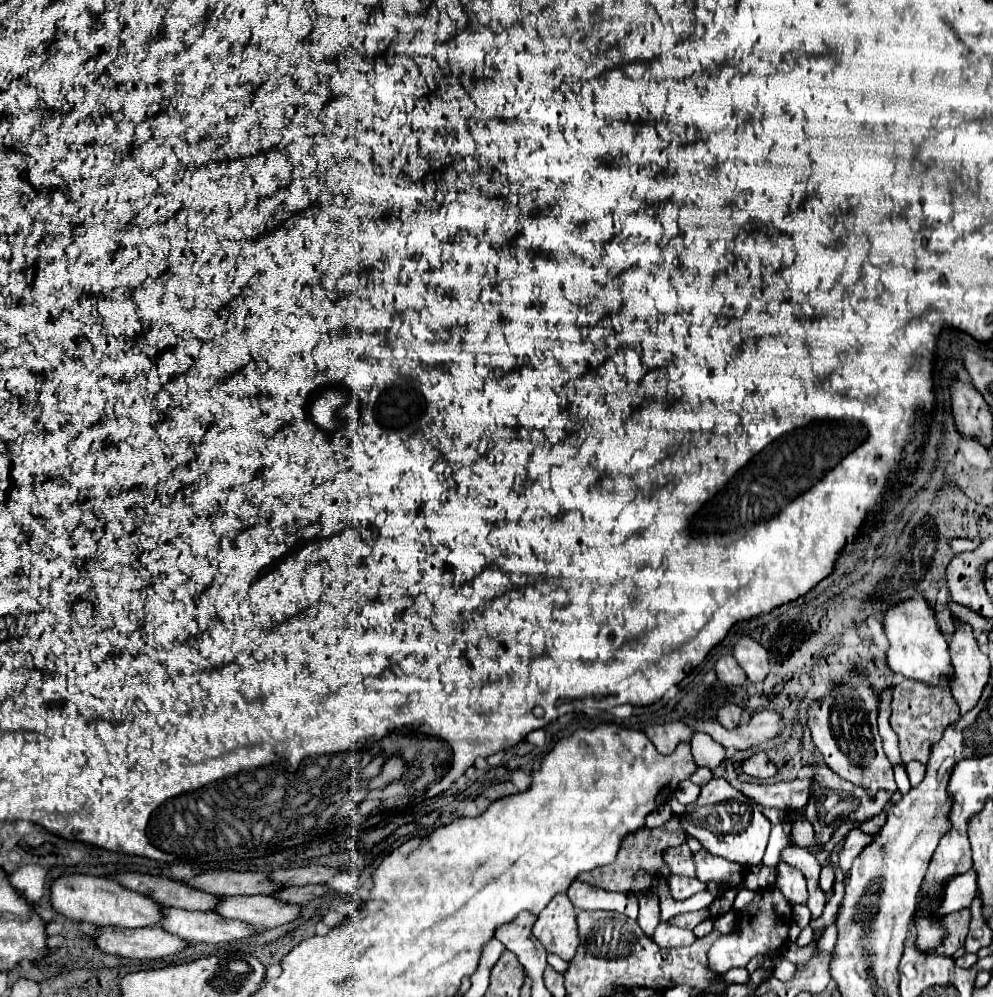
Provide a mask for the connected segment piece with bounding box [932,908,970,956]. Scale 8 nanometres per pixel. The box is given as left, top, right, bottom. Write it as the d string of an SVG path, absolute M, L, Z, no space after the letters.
M970 908L948 914L946 920L944 920L944 926L946 926L944 946L938 948L938 950L932 950L932 952L952 956L964 944L964 938L968 934L968 924L970 924Z

